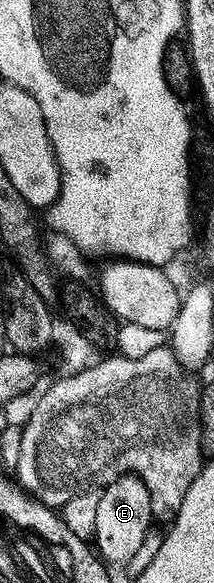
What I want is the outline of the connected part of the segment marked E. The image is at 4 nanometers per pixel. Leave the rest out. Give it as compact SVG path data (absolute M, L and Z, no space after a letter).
M136 475L121 476L115 484L105 485L98 496L96 508L96 528L93 539L96 541L96 552L107 565L129 565L131 558L140 550L144 538L152 531L152 502L148 486Z

